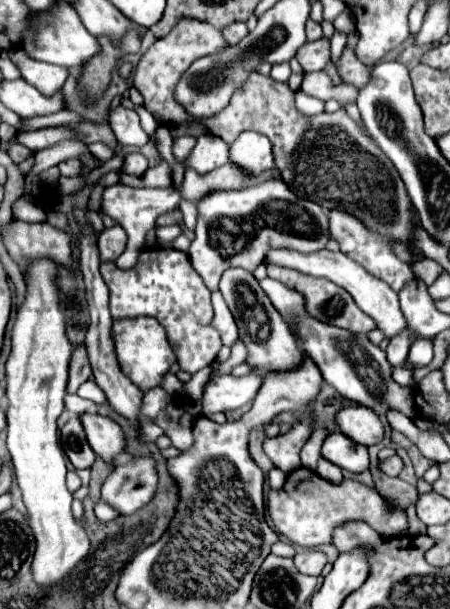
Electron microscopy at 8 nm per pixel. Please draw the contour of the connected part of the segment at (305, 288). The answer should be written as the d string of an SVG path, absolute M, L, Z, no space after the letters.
M275 264L267 266L267 276L283 282L291 290L299 290L299 294L303 294L303 298L307 302L307 312L311 314L311 318L315 318L319 322L327 322L331 326L339 326L339 328L351 330L355 334L367 334L375 328L375 322L365 312L361 312L357 308L351 294L347 290L343 290L341 286L337 286L335 282L327 280L327 278L307 276L303 272L297 272L297 270L291 270L291 268L281 268L281 266L275 266Z

